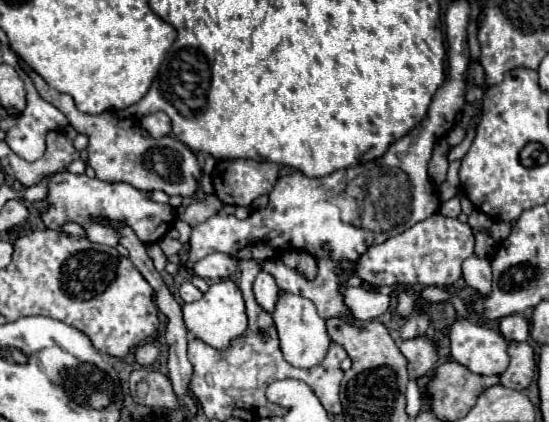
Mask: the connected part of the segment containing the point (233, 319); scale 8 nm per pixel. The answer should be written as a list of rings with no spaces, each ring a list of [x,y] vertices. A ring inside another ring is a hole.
[[[231,279],[213,283],[197,303],[185,303],[183,305],[183,319],[185,319],[187,331],[193,337],[201,339],[203,343],[211,345],[217,351],[227,349],[229,343],[237,337],[241,337],[247,329],[247,315],[245,315],[243,295],[241,295],[239,287],[235,285],[235,281],[231,281]]]

